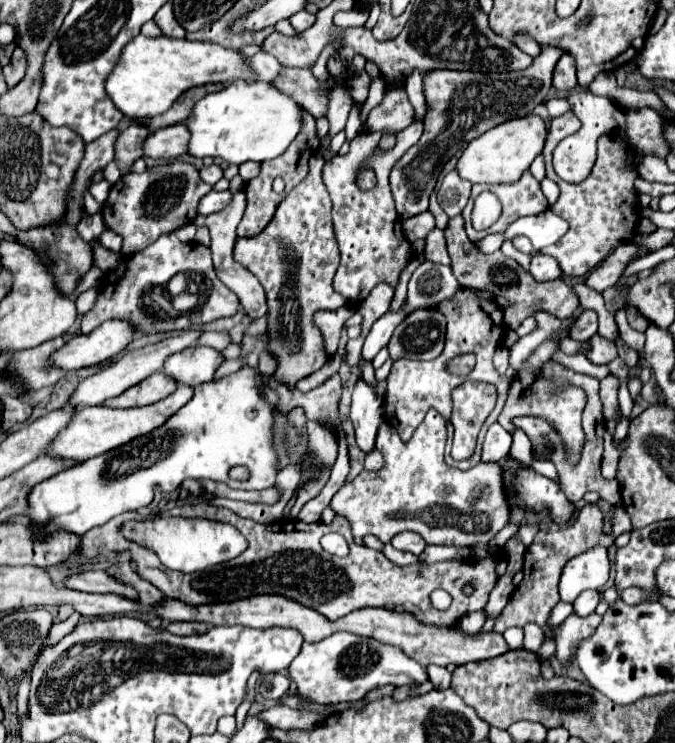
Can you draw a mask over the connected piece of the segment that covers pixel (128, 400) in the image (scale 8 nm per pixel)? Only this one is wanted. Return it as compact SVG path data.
M153 373L151 377L147 377L145 381L133 385L131 389L127 389L125 393L121 393L121 397L115 397L111 401L105 401L105 407L113 407L113 409L131 409L131 407L145 407L145 405L153 405L161 399L165 399L167 395L171 395L177 389L177 383L171 381L169 377L165 377L163 373Z

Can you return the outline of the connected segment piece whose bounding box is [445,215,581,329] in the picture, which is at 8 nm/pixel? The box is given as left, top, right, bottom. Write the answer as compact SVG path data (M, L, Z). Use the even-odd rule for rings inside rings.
M461 215L449 219L445 227L445 239L447 239L449 257L451 257L451 271L457 277L459 285L473 287L477 291L491 291L495 297L503 297L507 301L507 325L509 327L517 329L519 323L535 311L547 311L553 317L565 321L567 317L571 317L571 313L575 313L581 307L579 297L575 295L573 289L569 289L569 285L563 279L539 283L531 277L531 273L523 271L515 259L505 257L501 251L493 255L481 255L475 249L475 243L467 237Z

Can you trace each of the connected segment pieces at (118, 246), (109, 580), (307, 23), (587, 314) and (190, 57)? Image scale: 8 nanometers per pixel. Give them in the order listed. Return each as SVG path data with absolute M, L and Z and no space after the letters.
M105 229L105 231L99 235L97 241L99 241L106 249L116 253L121 251L123 245L122 237L117 235L115 231L111 231L111 229Z
M105 571L75 573L65 581L65 587L85 591L85 593L113 593L113 595L121 595L131 601L139 601L139 595L131 585L121 583L113 575L107 575Z
M299 11L299 13L295 13L289 21L291 21L291 25L293 25L297 31L305 31L305 29L309 29L309 27L315 23L315 15L309 13L309 11Z
M581 311L575 317L575 325L571 325L571 339L587 341L597 333L597 313L595 311Z
M133 37L119 57L115 69L105 81L105 93L109 93L113 105L129 119L153 117L165 113L175 99L195 85L205 83L229 83L235 79L253 81L253 71L245 57L237 51L225 49L215 43L199 43L175 37Z

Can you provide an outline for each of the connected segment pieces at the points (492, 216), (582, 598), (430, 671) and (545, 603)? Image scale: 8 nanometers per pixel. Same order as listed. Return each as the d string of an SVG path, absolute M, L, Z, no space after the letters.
M483 191L474 202L471 214L472 226L475 227L477 231L489 229L489 227L499 219L499 213L501 213L499 199L497 199L493 193Z
M587 591L587 593L581 593L581 595L575 599L575 603L573 603L573 611L575 611L577 615L587 617L591 611L595 611L599 599L601 599L599 591Z
M427 665L427 675L431 677L431 683L435 689L443 689L449 687L451 683L451 673L445 667L437 667L437 665Z
M585 505L579 511L577 519L573 519L573 523L567 525L565 529L539 531L535 541L531 543L531 547L525 553L525 563L523 563L525 577L523 577L521 585L515 589L515 593L511 595L511 601L505 605L503 613L495 619L493 631L503 633L509 627L525 627L527 623L537 623L543 631L547 631L547 617L549 617L551 609L559 603L557 585L559 585L563 565L569 559L573 559L575 555L579 555L599 543L603 547L609 547L613 543L613 539L603 531L603 513L599 511L597 505Z

